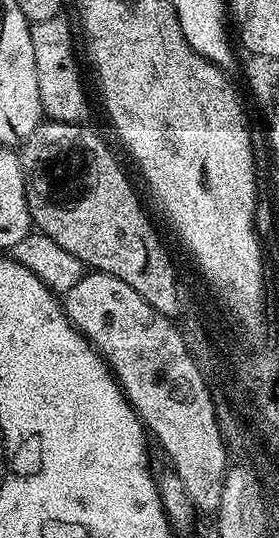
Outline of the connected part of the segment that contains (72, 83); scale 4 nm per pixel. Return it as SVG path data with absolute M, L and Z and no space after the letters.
M63 17L35 22L30 27L30 38L36 63L37 86L41 106L47 119L66 123L81 123L90 114L90 102L85 98L80 72L72 44L72 32Z

